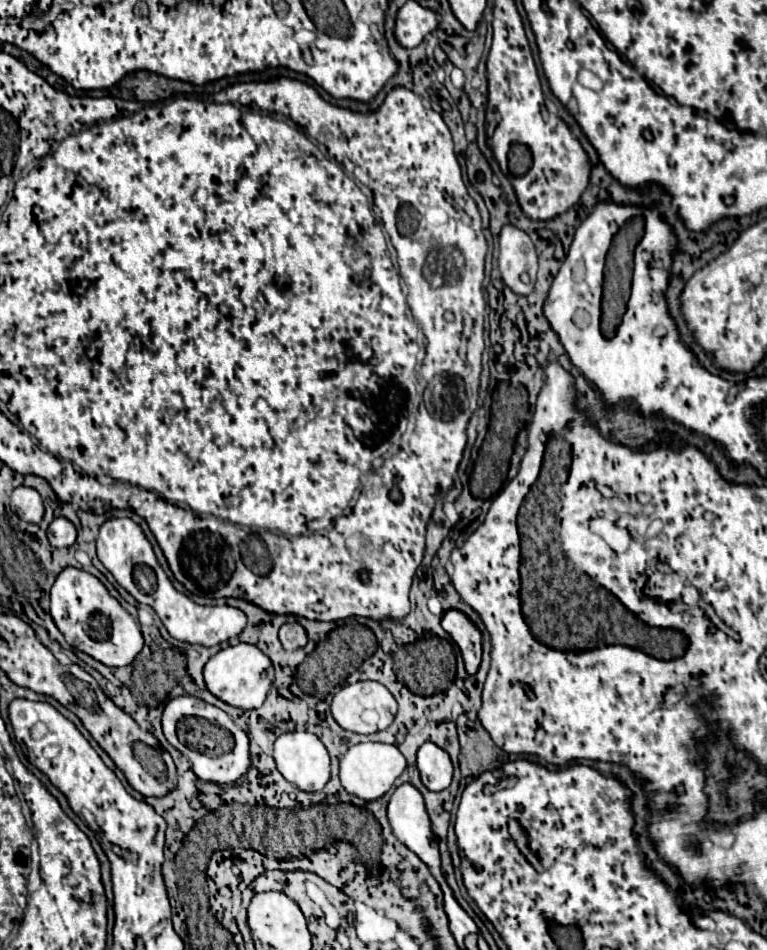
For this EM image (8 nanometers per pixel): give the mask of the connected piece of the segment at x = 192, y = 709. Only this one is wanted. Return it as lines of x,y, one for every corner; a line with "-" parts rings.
178,696
170,700
164,708
162,730
166,740
176,746
184,758
190,760
194,774
200,780
216,782
216,784
236,784
248,768
252,768
248,734
238,728
232,718
220,708
194,698
194,696

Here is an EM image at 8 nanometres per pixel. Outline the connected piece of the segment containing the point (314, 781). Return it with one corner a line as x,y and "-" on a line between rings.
310,732
282,734
274,742
274,760
280,774
304,792
320,792
330,780
330,756
328,756
326,746
316,734
310,734

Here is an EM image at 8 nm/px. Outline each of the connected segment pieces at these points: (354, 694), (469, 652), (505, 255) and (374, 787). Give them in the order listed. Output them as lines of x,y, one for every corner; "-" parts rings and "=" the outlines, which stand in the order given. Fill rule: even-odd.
372,680
348,684
332,698
334,720
340,724
340,728
358,732
358,734
372,734
372,732
386,730
392,724
396,712
398,712
398,704
396,704
394,696
390,694
390,690
386,686
382,686
380,682
372,682
=
452,608
442,614
442,628
458,644
466,664
466,672
476,674
482,656
482,634
476,624
464,612
=
504,224
498,238
498,248
498,268
504,284
510,286
516,294
530,294
538,270
538,256
530,236
514,224
-
522,274
528,274
530,282
522,282
=
358,742
348,746
348,752
340,760
340,782
350,794
364,800
376,800
390,790
390,786
404,772
404,768
406,768
406,758
394,744

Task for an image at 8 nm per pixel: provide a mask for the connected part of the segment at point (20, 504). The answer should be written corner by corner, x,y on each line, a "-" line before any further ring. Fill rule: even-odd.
28,486
14,488
10,496
10,506
22,520
32,522
32,524
38,524
44,516
44,504
42,504
40,494

